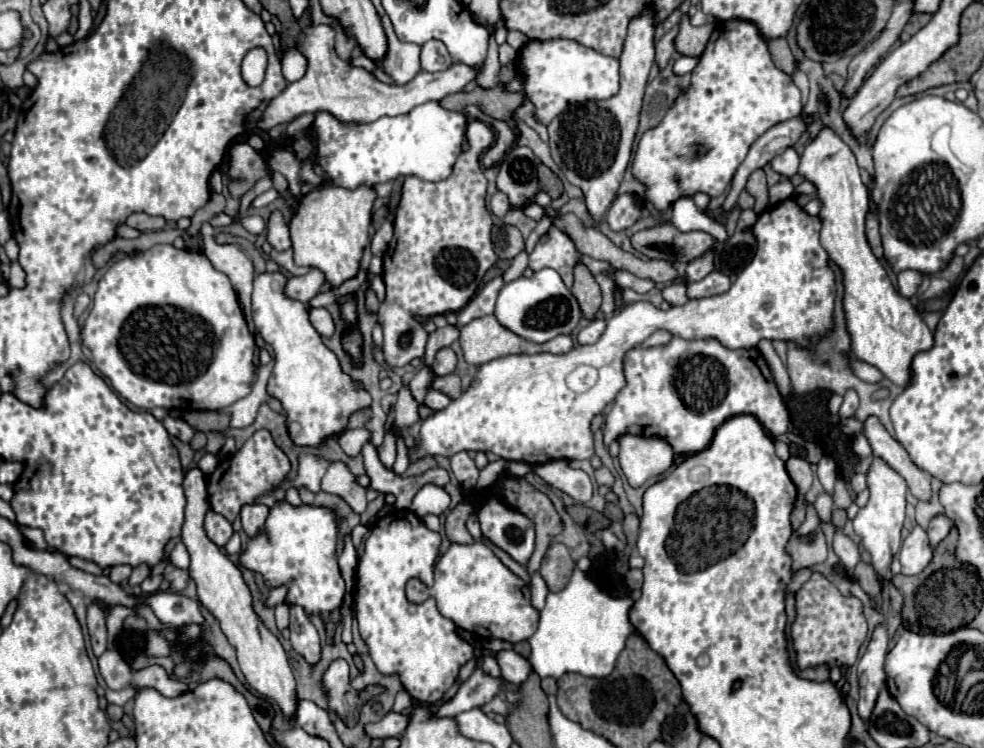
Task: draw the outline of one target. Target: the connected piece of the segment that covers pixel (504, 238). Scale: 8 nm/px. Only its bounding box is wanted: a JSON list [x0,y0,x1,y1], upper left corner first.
[491,224,525,260]

